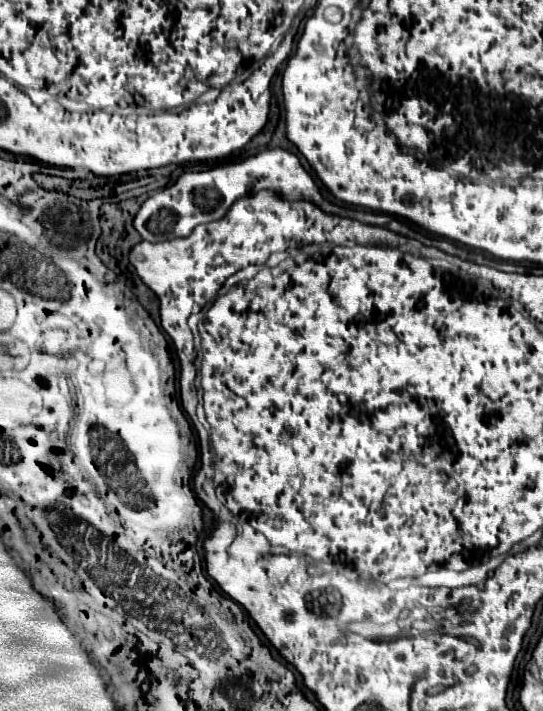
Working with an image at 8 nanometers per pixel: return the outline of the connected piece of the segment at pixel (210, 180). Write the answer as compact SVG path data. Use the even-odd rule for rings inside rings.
M284 148L265 149L262 152L244 160L236 162L227 162L209 168L204 171L186 171L168 188L156 192L154 196L150 196L138 210L136 218L134 218L134 228L138 230L138 234L142 236L142 240L148 242L162 242L162 240L170 240L170 238L184 238L188 236L198 224L208 224L214 220L220 220L228 208L242 196L250 196L258 190L278 190L282 194L286 194L290 200L310 200L316 206L320 206L324 212L332 212L338 216L348 216L348 218L356 218L364 224L372 224L372 226L386 226L402 236L408 238L416 238L428 246L436 246L448 254L460 256L464 260L472 260L476 264L486 264L492 266L496 270L502 270L502 260L496 260L492 256L486 256L482 252L458 246L450 240L444 238L430 238L426 234L422 234L420 230L408 226L406 222L390 216L390 214L378 214L378 212L368 212L368 210L358 210L358 208L342 208L342 206L334 206L330 200L326 200L318 188L318 184L314 182L314 178L302 168L300 160L288 152Z

